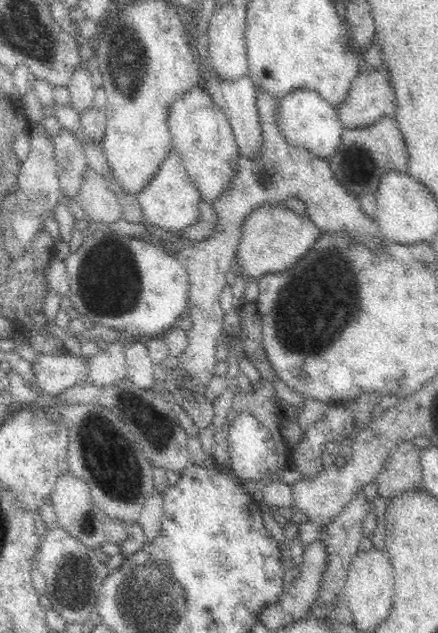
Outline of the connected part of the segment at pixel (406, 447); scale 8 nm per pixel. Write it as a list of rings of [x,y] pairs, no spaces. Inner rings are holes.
[[[412,440],[402,442],[388,455],[388,461],[384,463],[384,469],[376,477],[375,482],[379,489],[378,495],[389,500],[406,491],[422,489],[422,450]]]

